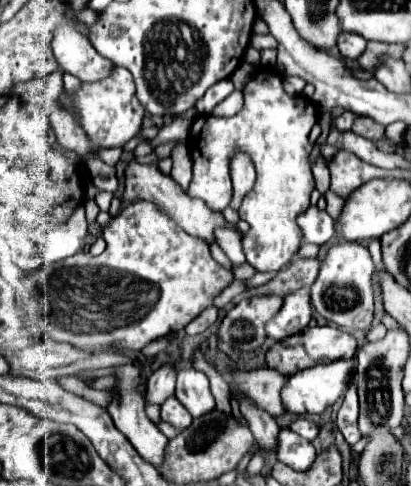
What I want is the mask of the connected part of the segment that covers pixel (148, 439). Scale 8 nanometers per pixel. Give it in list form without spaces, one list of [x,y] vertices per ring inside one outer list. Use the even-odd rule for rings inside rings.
[[[118,366],[116,368],[116,376],[120,380],[120,388],[118,388],[118,394],[120,394],[120,400],[118,402],[112,402],[108,412],[116,424],[116,428],[130,440],[130,444],[136,448],[136,452],[146,458],[148,462],[152,462],[154,466],[160,466],[162,464],[162,458],[164,458],[164,446],[168,442],[168,438],[154,426],[154,422],[146,416],[144,412],[144,398],[136,392],[136,386],[138,386],[138,378],[140,378],[140,368],[138,366]]]

